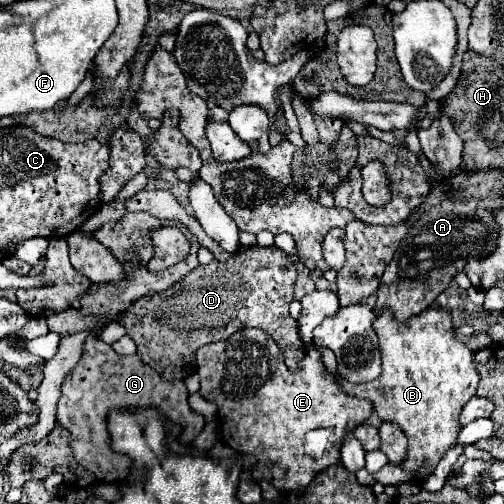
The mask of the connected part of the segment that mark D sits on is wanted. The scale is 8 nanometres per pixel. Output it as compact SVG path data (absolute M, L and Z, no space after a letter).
M248 247L226 263L212 261L190 271L166 291L140 297L114 321L126 327L144 363L158 371L164 381L186 379L196 371L196 349L228 339L244 327L258 327L278 343L286 365L296 369L306 355L306 345L298 335L298 323L290 317L288 305L294 301L296 267L278 247Z

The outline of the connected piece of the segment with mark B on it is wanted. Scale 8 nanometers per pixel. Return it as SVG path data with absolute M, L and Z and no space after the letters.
M424 309L404 325L396 323L388 311L382 311L380 317L376 317L376 335L380 341L382 373L378 379L366 383L348 383L336 369L334 353L314 343L312 347L320 353L322 363L342 391L372 401L382 421L394 421L402 427L408 437L408 453L400 467L414 473L416 483L424 483L448 447L458 441L460 411L476 395L480 377L472 361L474 355L462 341L454 339L452 317L442 309Z

